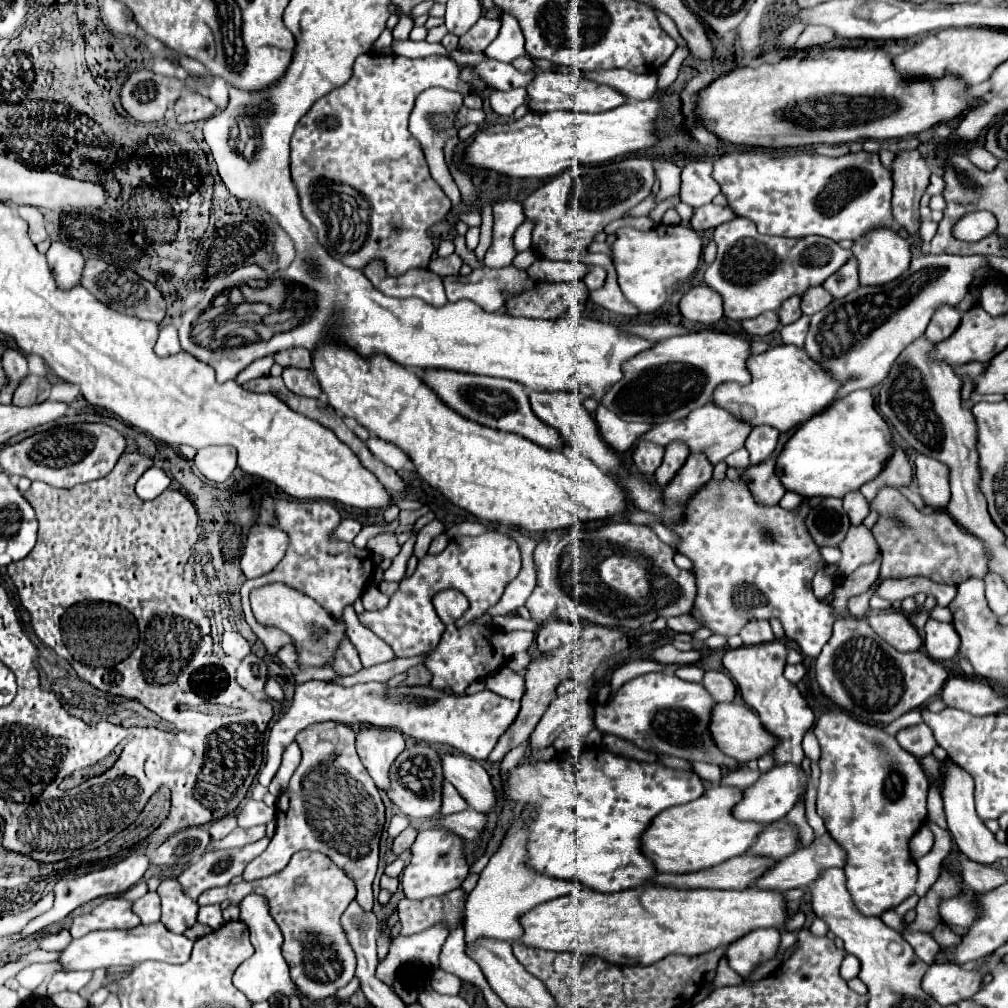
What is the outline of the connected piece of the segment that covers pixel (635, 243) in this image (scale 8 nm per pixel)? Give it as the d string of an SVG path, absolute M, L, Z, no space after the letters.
M623 226L617 230L617 238L611 248L617 282L623 296L641 312L655 312L665 304L667 290L697 270L703 240L689 226L655 226L645 232Z

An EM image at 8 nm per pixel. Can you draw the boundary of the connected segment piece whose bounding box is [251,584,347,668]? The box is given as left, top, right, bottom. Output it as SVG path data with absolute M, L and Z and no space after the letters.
M267 584L263 588L257 588L251 592L251 608L255 618L261 624L277 626L285 630L293 638L293 646L297 650L297 662L299 668L309 666L331 666L335 658L335 650L345 638L345 622L333 618L323 606L319 606L313 598L285 588L283 584Z

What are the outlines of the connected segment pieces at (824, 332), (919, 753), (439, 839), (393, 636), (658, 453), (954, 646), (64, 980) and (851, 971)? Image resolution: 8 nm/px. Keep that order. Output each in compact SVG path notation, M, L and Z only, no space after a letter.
M915 256L909 270L897 280L883 286L861 286L813 314L805 350L813 356L813 360L817 360L823 368L829 368L829 372L843 382L837 398L859 388L873 388L885 380L901 350L925 334L925 328L937 308L957 306L965 298L975 274L985 266L989 266L985 256Z
M915 724L915 726L901 728L895 738L899 740L899 744L907 752L911 752L917 758L923 758L923 756L931 754L933 748L937 746L935 736L933 736L933 732L931 732L931 728L927 724Z
M437 812L431 818L431 828L419 832L419 836L411 848L413 858L411 858L409 866L403 870L403 880L401 880L403 894L409 900L423 900L429 896L441 896L449 890L455 890L463 884L463 880L469 874L469 864L465 860L463 840L457 834L453 834L451 830L443 828L437 822L439 818L441 818L441 814Z
M487 532L481 536L457 536L449 540L443 552L423 556L415 572L399 582L397 592L391 596L385 608L373 612L365 610L357 618L365 628L369 628L381 640L385 640L393 648L397 658L419 656L431 652L439 644L441 634L445 632L445 624L439 620L431 602L437 590L457 588L469 598L471 602L469 610L461 620L455 622L457 626L463 626L469 620L483 616L491 606L495 606L503 596L505 586L517 578L519 570L521 570L519 546L505 534Z
M639 440L633 452L633 462L645 476L651 478L659 468L661 460L663 460L663 448L659 444L653 444L649 440Z
M929 618L925 624L925 650L933 660L949 660L959 652L961 640L953 624Z
M59 972L51 978L49 982L49 990L47 994L55 994L55 992L63 992L63 990L81 990L87 982L91 980L91 972Z
M847 954L845 960L843 960L843 964L841 964L841 976L843 976L845 980L851 980L851 978L855 978L857 974L859 974L859 960L857 960L855 956Z

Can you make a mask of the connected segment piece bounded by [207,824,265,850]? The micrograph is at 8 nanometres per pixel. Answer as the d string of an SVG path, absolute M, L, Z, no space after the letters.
M265 824L261 826L251 826L251 828L235 828L225 840L219 840L219 842L211 842L207 850L211 848L239 848L239 846L245 846L245 844L251 844L251 842L257 842L259 838L265 836Z

